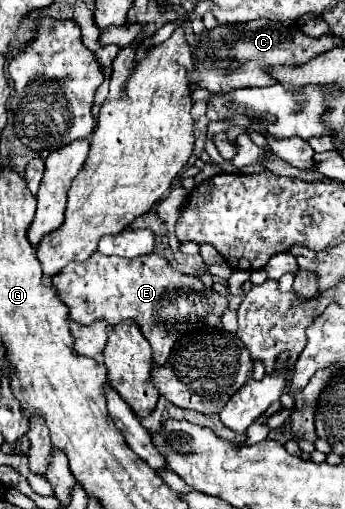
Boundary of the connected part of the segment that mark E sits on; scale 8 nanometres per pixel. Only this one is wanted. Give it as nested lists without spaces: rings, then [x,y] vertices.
[[[93,252],[87,262],[71,262],[51,278],[61,300],[71,308],[71,320],[89,326],[105,320],[115,326],[121,320],[133,320],[153,348],[153,362],[165,366],[177,340],[197,326],[221,326],[221,316],[229,308],[225,296],[207,290],[195,276],[175,270],[163,256],[149,254],[133,260],[103,256]]]

